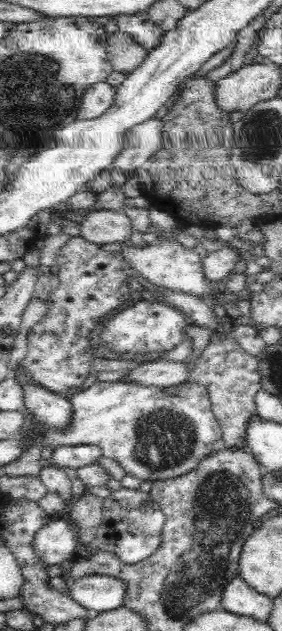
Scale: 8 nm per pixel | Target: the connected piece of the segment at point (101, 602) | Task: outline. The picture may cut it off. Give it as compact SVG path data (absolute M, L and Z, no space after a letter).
M88 575L69 585L69 592L65 594L87 610L102 613L123 605L125 586L119 578Z

